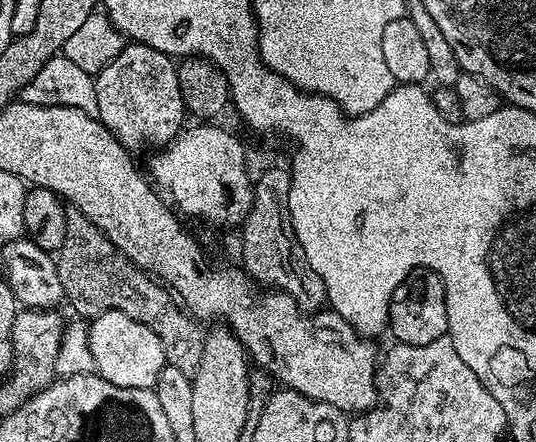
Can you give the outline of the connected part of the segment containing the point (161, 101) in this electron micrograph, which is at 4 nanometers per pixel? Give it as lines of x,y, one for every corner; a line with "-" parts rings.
126,43
123,50
94,77
94,86
97,118
125,149
157,151
169,145
183,128
186,105
180,95
175,62
167,53
141,43

